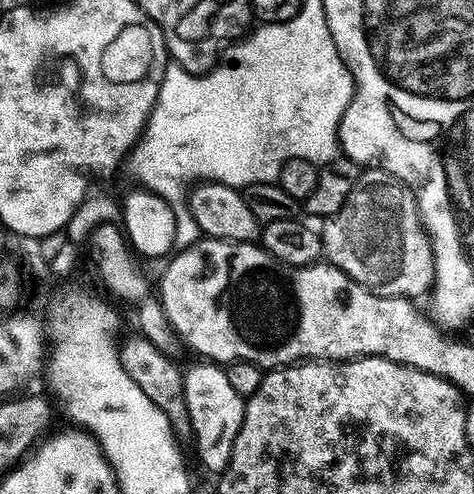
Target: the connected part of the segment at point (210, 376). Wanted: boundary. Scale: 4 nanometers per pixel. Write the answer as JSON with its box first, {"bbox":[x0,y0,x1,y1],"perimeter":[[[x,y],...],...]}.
{"bbox":[184,362,245,474],"perimeter":[[[196,362],[192,369],[184,372],[184,398],[191,428],[190,440],[196,443],[196,456],[208,472],[219,474],[230,462],[234,438],[244,417],[245,397],[238,395],[226,378],[224,368],[212,362]]]}

